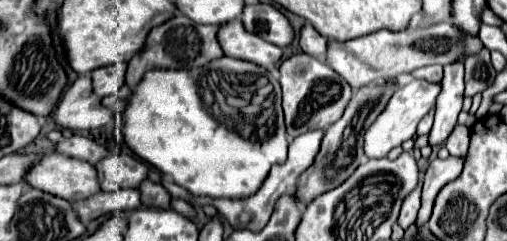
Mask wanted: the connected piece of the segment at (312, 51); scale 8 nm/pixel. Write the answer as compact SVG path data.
M307 23L301 29L301 47L303 47L305 53L309 53L309 55L313 55L313 57L317 57L317 59L323 61L325 59L325 47L329 47L329 39L323 37L323 35L319 35L313 29L313 25Z

